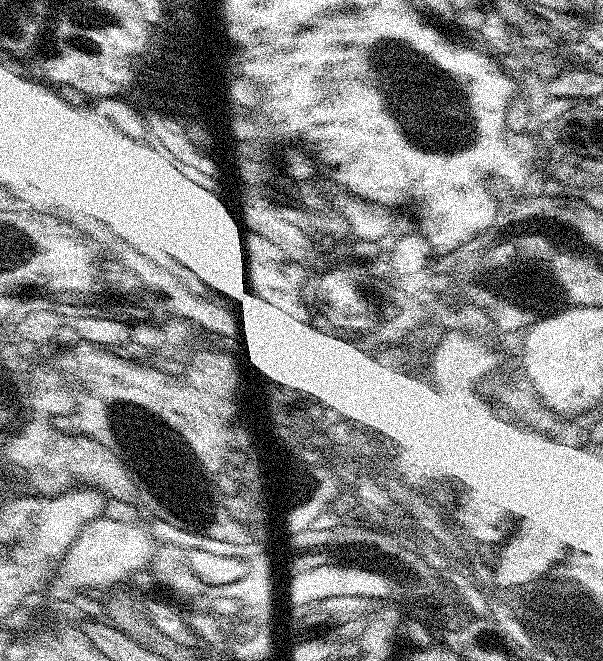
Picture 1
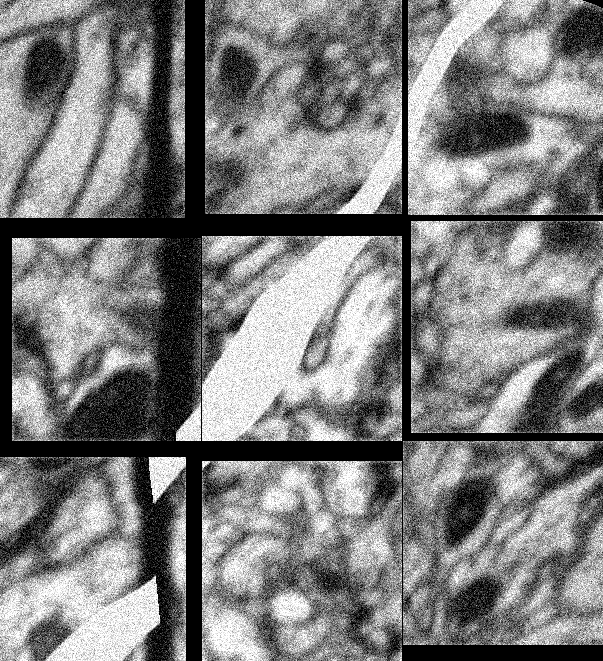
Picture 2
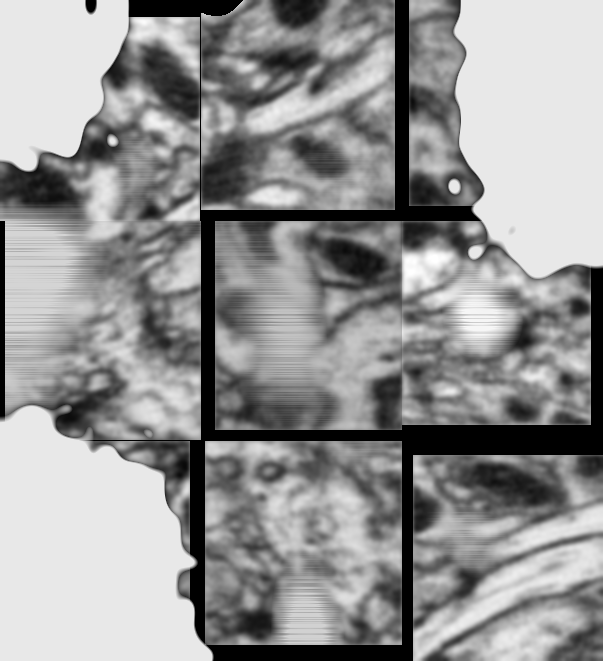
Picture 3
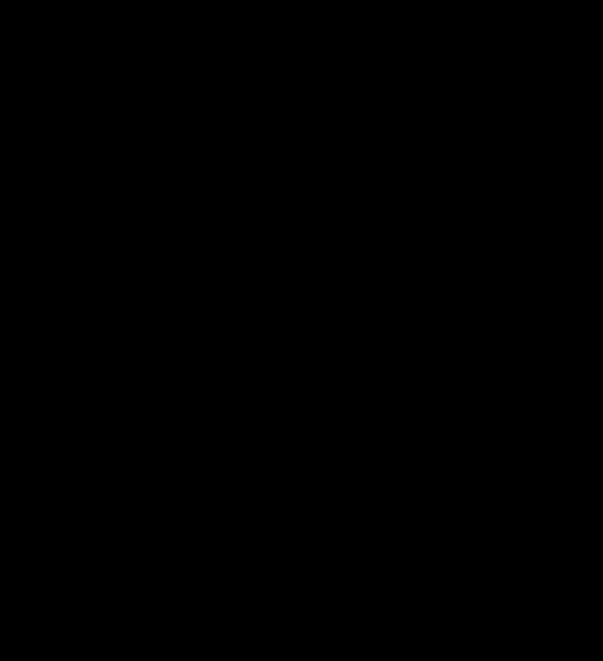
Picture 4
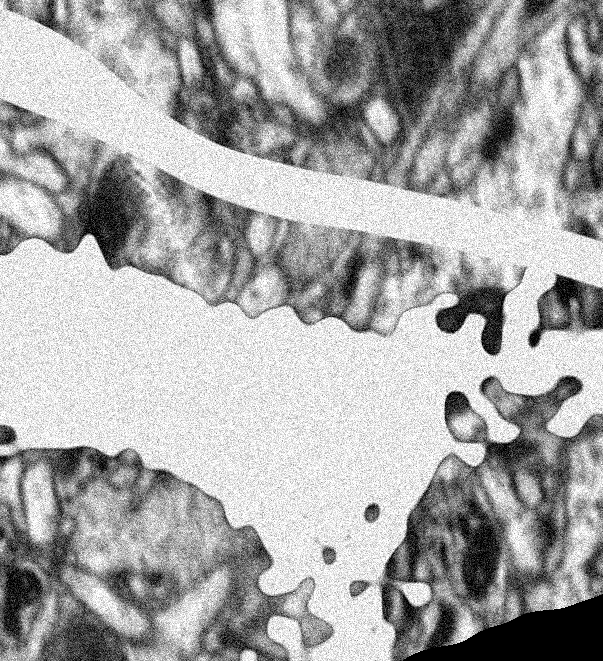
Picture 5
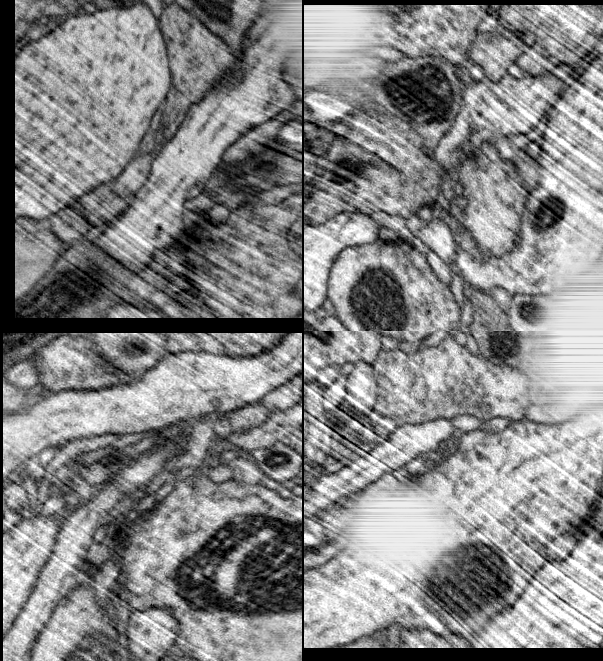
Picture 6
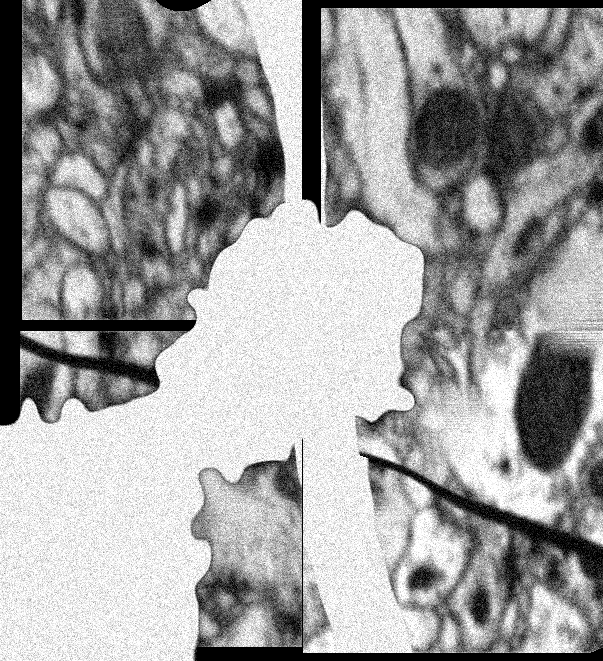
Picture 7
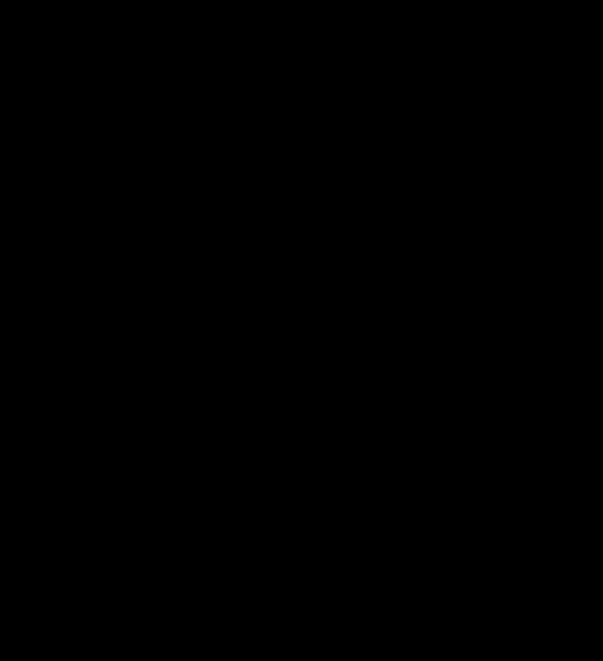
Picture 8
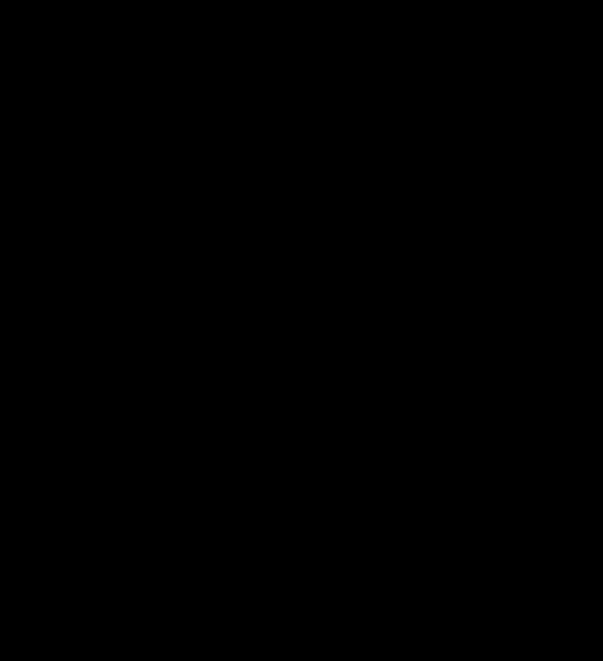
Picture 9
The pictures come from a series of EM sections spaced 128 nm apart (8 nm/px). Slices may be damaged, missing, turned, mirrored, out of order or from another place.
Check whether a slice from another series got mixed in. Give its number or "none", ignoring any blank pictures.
6

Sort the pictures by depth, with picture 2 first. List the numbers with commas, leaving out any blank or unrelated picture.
2, 3, 1, 5, 7

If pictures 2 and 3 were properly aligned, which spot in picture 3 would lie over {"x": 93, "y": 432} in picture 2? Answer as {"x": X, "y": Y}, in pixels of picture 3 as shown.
{"x": 313, "y": 412}

